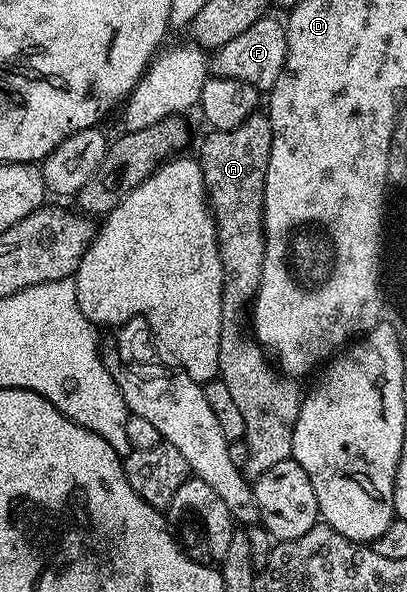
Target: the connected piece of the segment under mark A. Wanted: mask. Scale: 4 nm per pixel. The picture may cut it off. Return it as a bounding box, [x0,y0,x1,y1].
[198,111,302,479]

